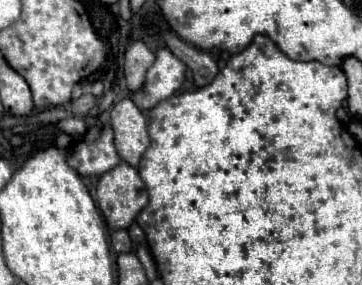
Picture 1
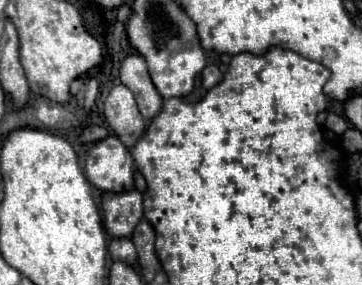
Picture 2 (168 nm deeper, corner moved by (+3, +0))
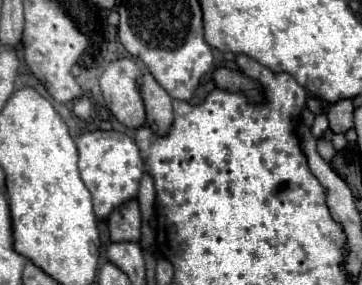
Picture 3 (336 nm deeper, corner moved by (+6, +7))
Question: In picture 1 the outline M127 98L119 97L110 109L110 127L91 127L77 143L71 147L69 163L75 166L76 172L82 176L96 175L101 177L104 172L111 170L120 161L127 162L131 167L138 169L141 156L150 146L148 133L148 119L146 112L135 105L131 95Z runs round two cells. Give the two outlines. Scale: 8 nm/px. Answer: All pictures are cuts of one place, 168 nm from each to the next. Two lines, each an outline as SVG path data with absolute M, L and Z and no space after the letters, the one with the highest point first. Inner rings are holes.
M131 95L119 97L110 109L114 146L122 161L138 169L141 156L150 146L146 112L135 105Z
M91 127L86 132L79 142L72 145L69 163L75 166L82 178L101 177L121 161L114 146L114 132L110 127Z

